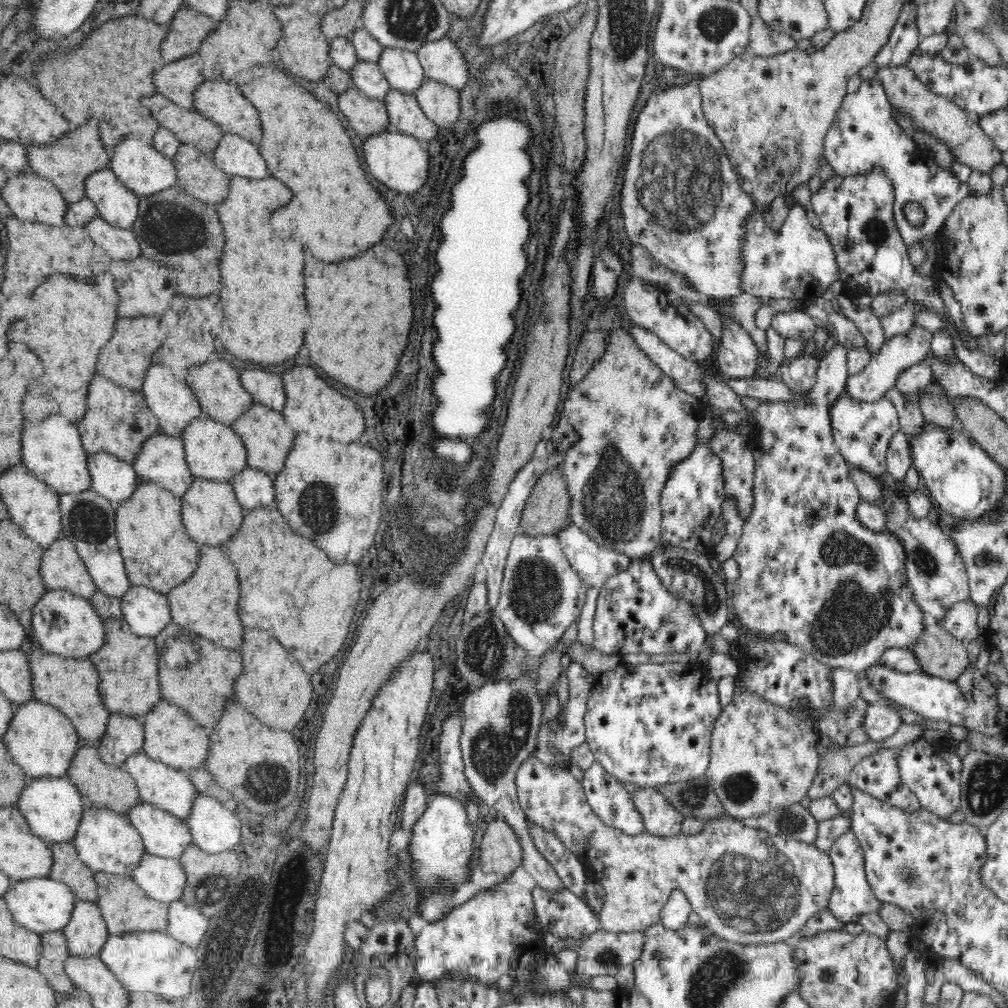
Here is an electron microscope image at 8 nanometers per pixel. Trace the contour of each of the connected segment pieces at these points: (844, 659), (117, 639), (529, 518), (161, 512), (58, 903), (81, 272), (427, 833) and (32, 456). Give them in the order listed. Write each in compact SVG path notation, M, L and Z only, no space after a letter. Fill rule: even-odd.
M836 343L829 352L819 361L817 370L816 384L809 390L807 396L808 403L772 403L760 402L759 406L752 412L757 422L756 430L752 436L747 436L749 448L752 450L755 459L755 487L753 511L743 524L742 536L738 541L733 560L740 568L740 576L734 586L730 588L731 614L739 625L743 625L749 630L756 630L758 634L774 636L774 634L784 634L787 636L784 642L802 647L807 653L813 654L816 660L831 669L843 668L852 672L863 674L873 664L876 664L878 658L884 654L884 651L891 648L904 648L911 646L924 628L924 622L927 616L917 606L916 601L912 599L912 591L905 586L905 549L900 546L900 541L892 531L884 530L876 532L862 525L860 520L856 519L856 508L860 504L857 487L852 481L848 464L840 454L835 441L833 440L832 426L830 424L829 405L845 390L845 384L849 377L846 348Z
M123 617L105 620L104 632L104 645L88 657L96 665L100 677L98 691L100 692L101 700L104 701L104 705L108 707L111 713L123 713L132 718L142 720L163 699L162 693L160 693L160 683L158 682L155 637L134 634Z
M562 466L552 467L536 482L526 500L521 516L520 533L529 538L556 535L570 524L570 498Z
M149 481L137 485L132 496L115 504L116 540L132 585L153 588L163 595L182 584L196 570L198 544L182 524L180 498Z
M32 877L28 880L12 882L8 892L4 894L9 913L13 920L31 932L42 935L55 931L63 931L70 918L76 902L72 889L62 881L48 877Z
M15 215L2 218L9 239L2 294L30 296L36 290L36 284L40 284L40 280L52 272L64 272L68 276L92 280L94 272L90 268L90 260L92 260L92 250L96 248L97 244L92 236L89 236L87 230L74 232L65 223L48 225L46 222L20 220Z
M450 795L430 798L424 814L414 824L410 852L416 862L416 884L422 894L428 894L422 902L420 914L428 922L438 922L442 919L442 908L454 894L454 888L462 886L468 880L468 864L472 862L474 854L474 826L468 820L464 802Z
M50 416L38 423L28 422L30 430L22 448L22 463L38 478L59 494L80 493L91 490L92 478L88 472L87 453L81 444L77 426L70 423L65 416ZM38 424L38 426L36 426Z

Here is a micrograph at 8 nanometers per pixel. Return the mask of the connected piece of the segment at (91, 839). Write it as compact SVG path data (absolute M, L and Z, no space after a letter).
M96 806L83 810L72 842L78 858L94 873L130 875L140 864L141 856L146 853L140 833L132 826L127 816Z

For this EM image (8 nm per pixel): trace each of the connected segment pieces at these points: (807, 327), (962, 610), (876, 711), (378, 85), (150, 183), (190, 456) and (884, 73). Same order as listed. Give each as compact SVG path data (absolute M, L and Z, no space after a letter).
M801 308L789 312L777 312L771 320L771 326L785 338L805 341L808 341L817 329L814 318Z
M969 599L952 604L942 618L943 627L952 636L964 640L966 643L976 640L980 635L978 623L976 623L978 618L976 608L977 606Z
M878 701L869 703L864 712L864 731L868 739L874 742L886 740L902 724L900 713L890 705Z
M358 60L356 66L350 70L350 75L355 88L370 99L384 101L384 96L391 89L380 70L378 62L374 64Z
M134 134L126 136L122 142L118 142L112 160L109 159L108 168L114 171L116 178L125 187L135 192L139 198L150 196L166 188L178 185L176 167L171 158L158 152L150 144L146 144L140 138L134 138Z
M204 414L194 419L191 424L188 424L188 427L183 433L182 440L184 442L185 459L194 477L200 477L210 481L231 482L232 478L247 466L247 452L240 436L235 434L232 427L225 426L219 421L214 421Z
M909 66L878 68L877 78L885 90L889 103L895 105L899 112L906 112L907 116L911 116L911 120L914 120L923 132L930 132L936 140L943 140L948 148L951 148L956 163L984 174L994 174L1002 163L1001 152L978 124L978 115L964 111L956 102L930 92L930 89L916 78L916 74Z

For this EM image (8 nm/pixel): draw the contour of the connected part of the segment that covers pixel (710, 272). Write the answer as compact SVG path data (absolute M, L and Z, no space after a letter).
M693 80L682 87L671 86L669 90L660 91L659 95L655 95L653 92L648 96L647 103L638 114L634 132L632 132L631 136L631 150L626 159L626 173L623 177L622 190L620 190L620 206L621 214L624 217L624 232L628 233L628 239L634 245L640 245L648 249L648 252L658 264L668 267L668 270L672 271L673 274L682 275L682 277L686 278L690 285L702 294L702 298L706 300L707 304L712 305L712 308L716 307L716 312L723 320L723 337L721 338L721 343L716 343L714 347L714 351L717 351L716 355L720 368L718 374L726 379L754 379L756 368L758 368L758 347L749 332L739 325L739 321L735 320L734 317L725 316L719 308L723 307L723 304L727 303L728 299L734 299L735 296L744 293L743 288L741 288L743 282L741 280L743 275L743 236L746 235L746 228L748 227L748 220L751 219L752 211L755 211L757 206L750 193L743 188L742 180L739 180L739 173L735 171L734 166L731 164L731 159L728 156L727 149L724 148L722 140L716 136L715 129L707 123L706 116L703 115L702 95L698 80Z

